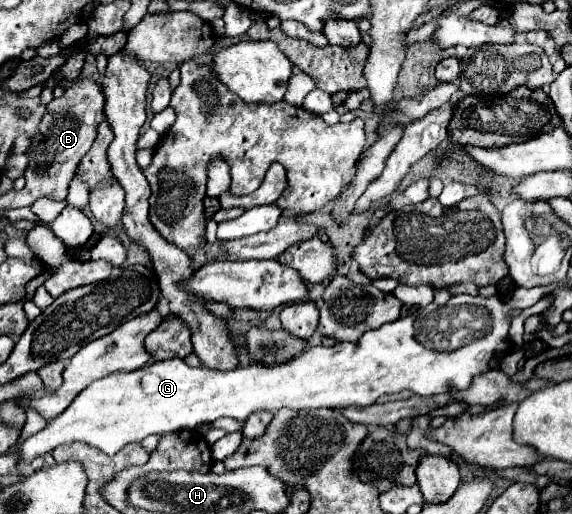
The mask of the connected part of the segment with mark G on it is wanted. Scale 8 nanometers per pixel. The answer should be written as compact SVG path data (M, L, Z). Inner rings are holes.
M540 286L540 288L516 288L510 300L502 300L500 296L470 296L458 294L450 296L444 306L424 306L416 308L404 318L398 318L392 324L384 324L372 332L366 332L358 342L336 342L332 348L326 346L306 346L302 354L290 358L290 362L282 364L248 364L238 366L234 370L212 370L206 366L190 368L184 360L172 358L162 362L146 364L134 372L116 372L108 378L96 380L92 386L82 390L76 400L54 420L46 424L44 430L30 436L18 450L20 466L24 462L32 462L32 458L52 452L56 446L64 442L86 442L90 446L100 448L108 456L114 456L120 446L130 442L142 442L150 434L160 432L180 432L192 430L200 424L212 424L218 418L236 418L244 422L256 410L278 412L280 408L302 410L302 408L344 408L356 406L358 410L372 406L382 394L396 394L402 390L410 390L412 394L430 396L430 394L446 394L450 388L466 390L472 384L472 378L490 370L492 360L500 360L510 350L508 328L510 328L510 312L520 308L530 308L536 304L546 292L556 286Z

